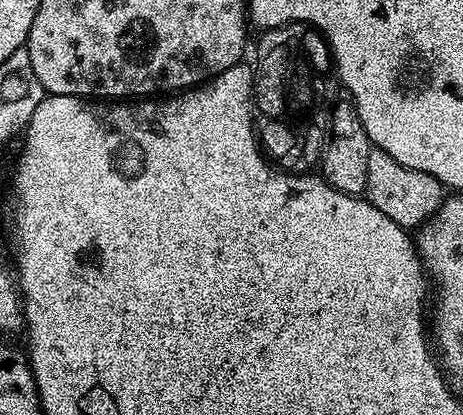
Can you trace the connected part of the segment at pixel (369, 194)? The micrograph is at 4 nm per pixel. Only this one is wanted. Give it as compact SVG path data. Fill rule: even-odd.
M373 148L370 161L366 164L364 194L374 204L374 208L378 208L378 212L383 212L385 216L390 216L394 224L405 228L419 228L438 212L446 197L446 187L434 180L434 176L406 168L398 164L398 160L386 156L386 152Z

